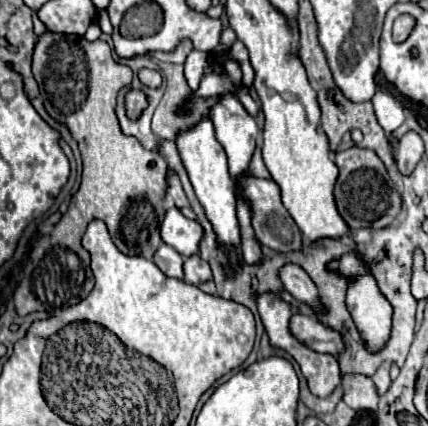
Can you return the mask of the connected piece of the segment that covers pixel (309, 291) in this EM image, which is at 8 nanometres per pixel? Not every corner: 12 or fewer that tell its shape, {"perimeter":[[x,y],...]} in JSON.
{"perimeter":[[287,262],[279,270],[283,288],[299,302],[319,306],[309,274]]}

